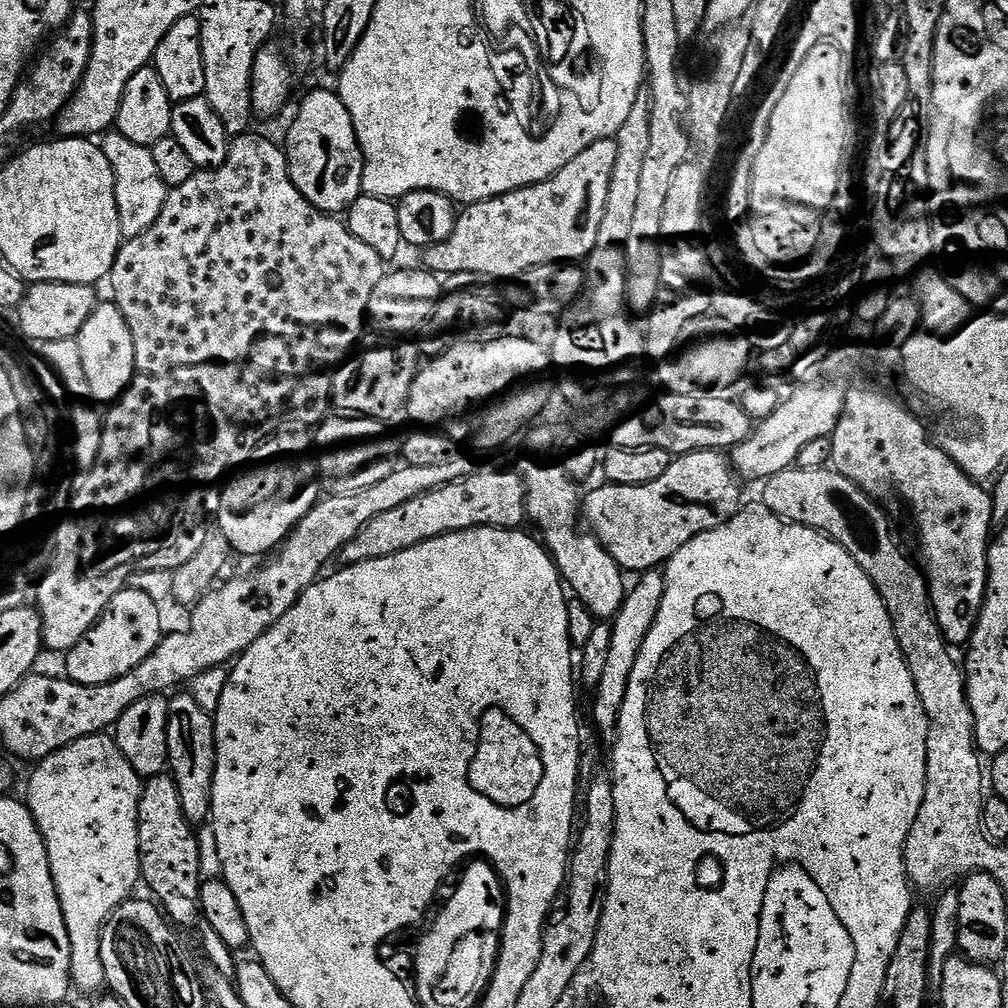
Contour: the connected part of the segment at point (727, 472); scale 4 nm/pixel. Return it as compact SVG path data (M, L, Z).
M723 451L691 452L675 457L658 482L646 482L646 486L601 483L601 488L583 497L582 512L587 523L589 520L593 524L600 543L610 546L620 567L643 574L667 565L686 542L722 526L741 511L740 484L735 475Z

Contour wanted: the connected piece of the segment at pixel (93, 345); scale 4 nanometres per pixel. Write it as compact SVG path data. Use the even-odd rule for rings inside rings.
M115 302L97 303L94 314L86 318L86 326L82 326L78 341L81 348L82 369L88 380L91 397L101 405L111 405L123 396L136 373L134 334L130 332L130 326L120 305Z

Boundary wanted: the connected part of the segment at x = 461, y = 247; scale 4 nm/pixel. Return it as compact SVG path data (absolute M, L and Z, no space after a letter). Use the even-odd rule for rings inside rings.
M615 139L596 140L594 146L582 150L578 158L574 158L574 162L562 166L562 170L558 170L558 174L554 174L549 180L467 205L457 215L454 234L450 234L450 238L446 238L446 242L438 242L423 249L423 267L437 274L472 271L483 278L515 278L536 264L587 261L598 242L598 226L602 226L602 214L606 214L606 190L610 190L614 158L618 158Z

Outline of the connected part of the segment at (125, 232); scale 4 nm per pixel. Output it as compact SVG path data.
M118 130L109 131L103 137L102 147L116 175L120 235L124 240L133 240L141 236L147 228L154 226L168 200L170 188L160 177L158 166L152 157L151 147L134 142Z

